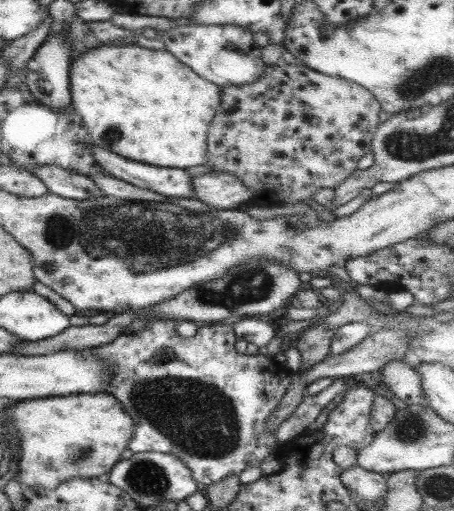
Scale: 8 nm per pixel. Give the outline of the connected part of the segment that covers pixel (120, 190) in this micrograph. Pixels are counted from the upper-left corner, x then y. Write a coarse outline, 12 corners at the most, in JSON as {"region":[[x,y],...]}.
{"region":[[100,172],[87,176],[104,197],[162,202],[166,198]]}

